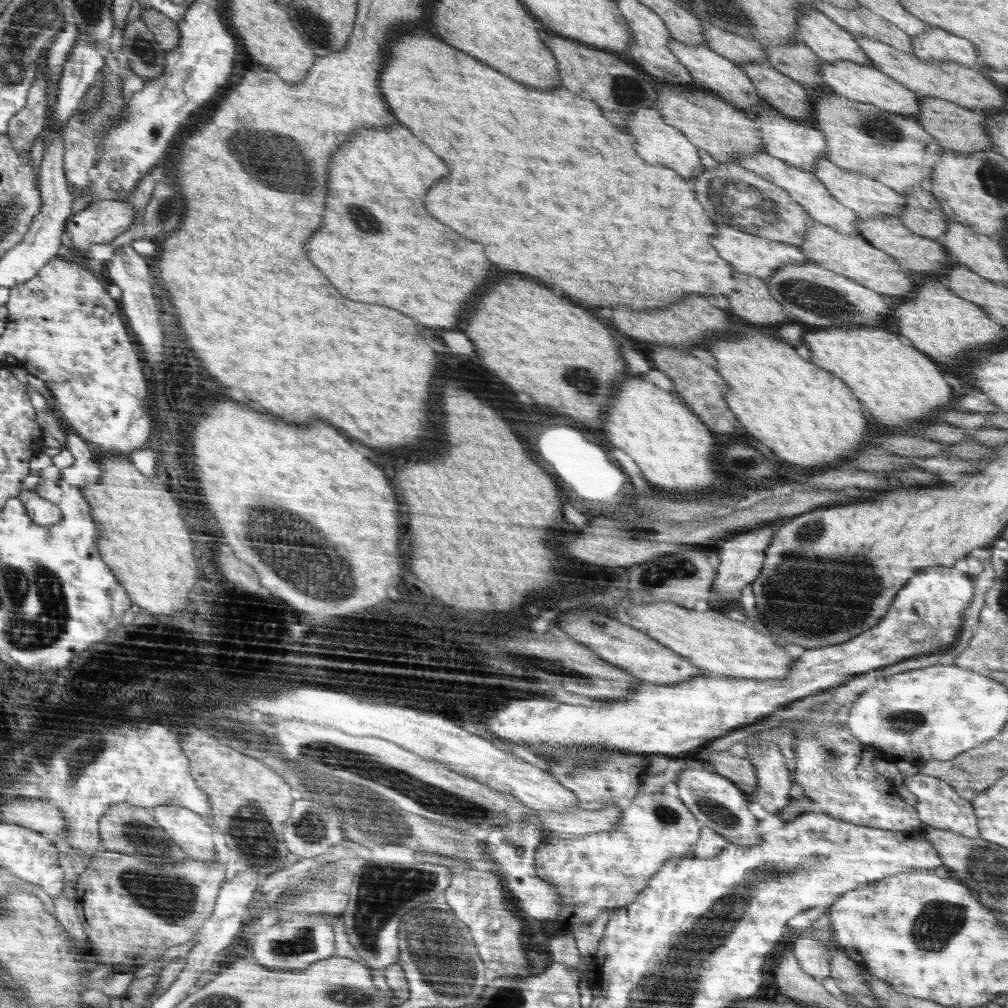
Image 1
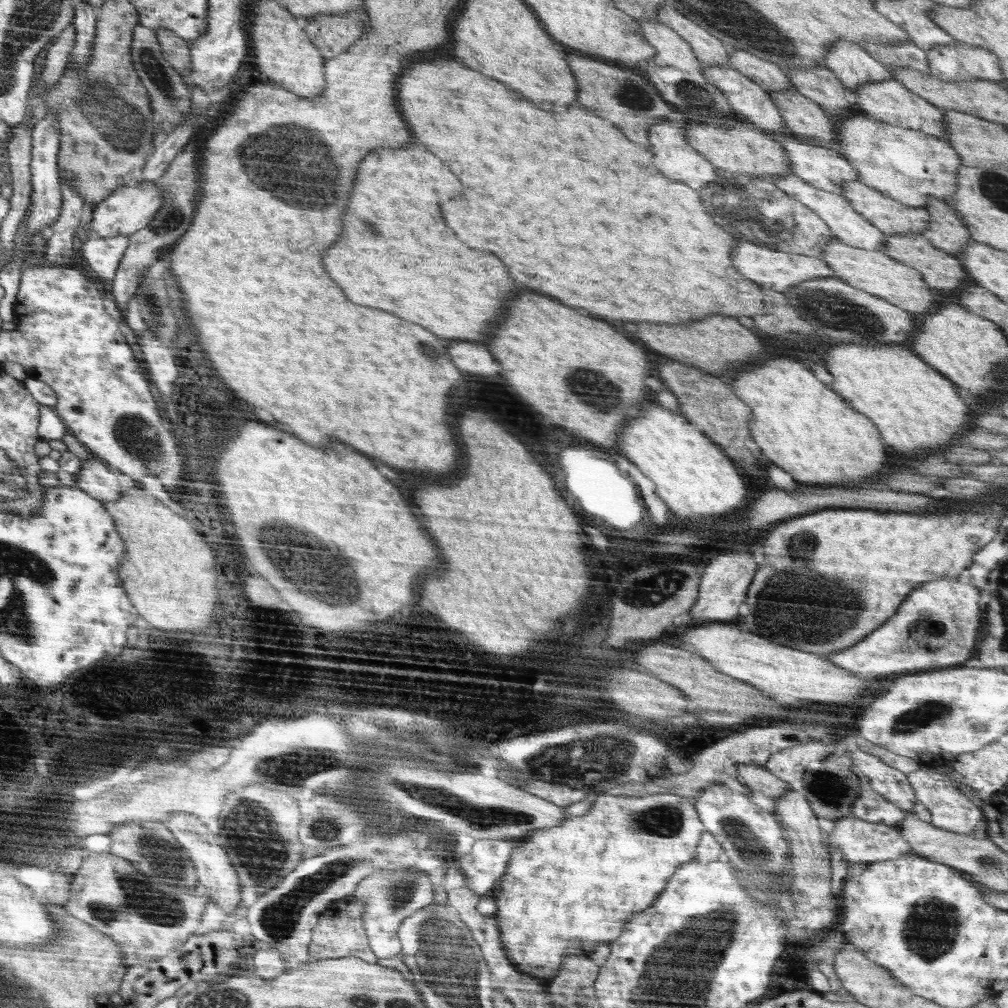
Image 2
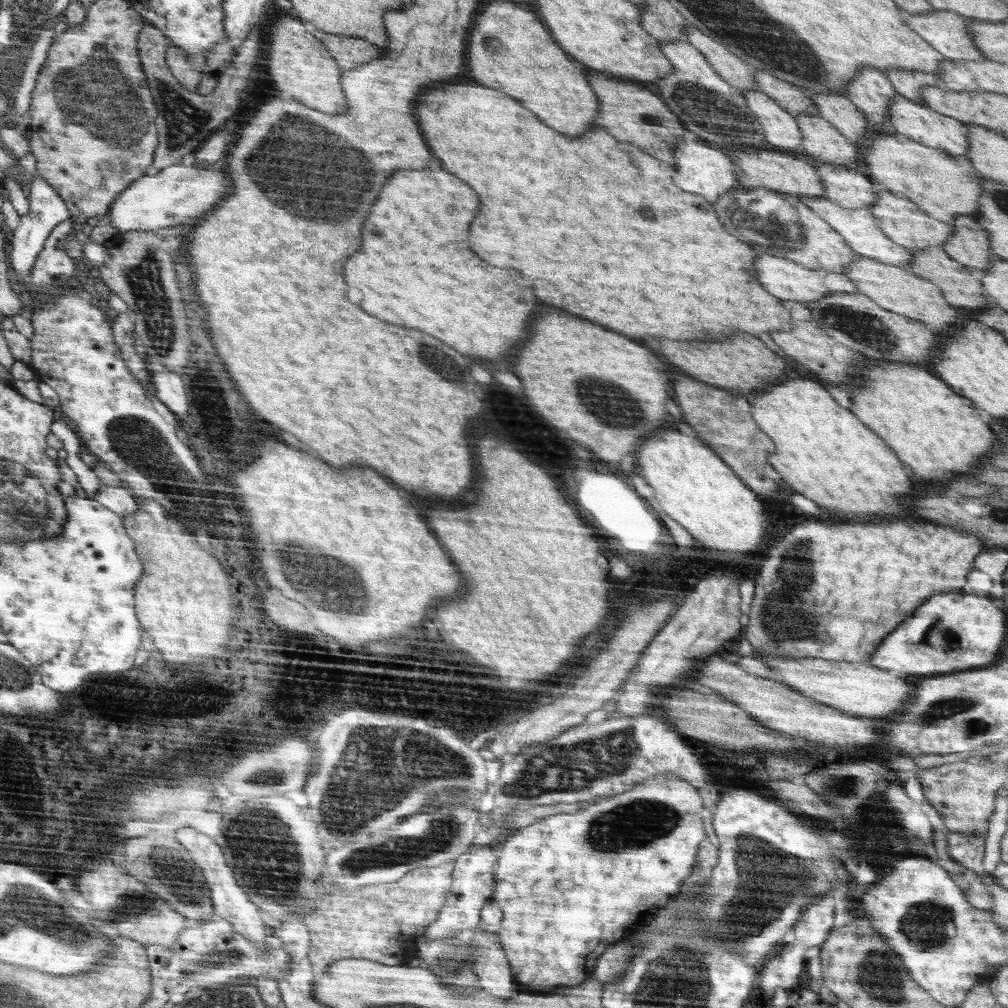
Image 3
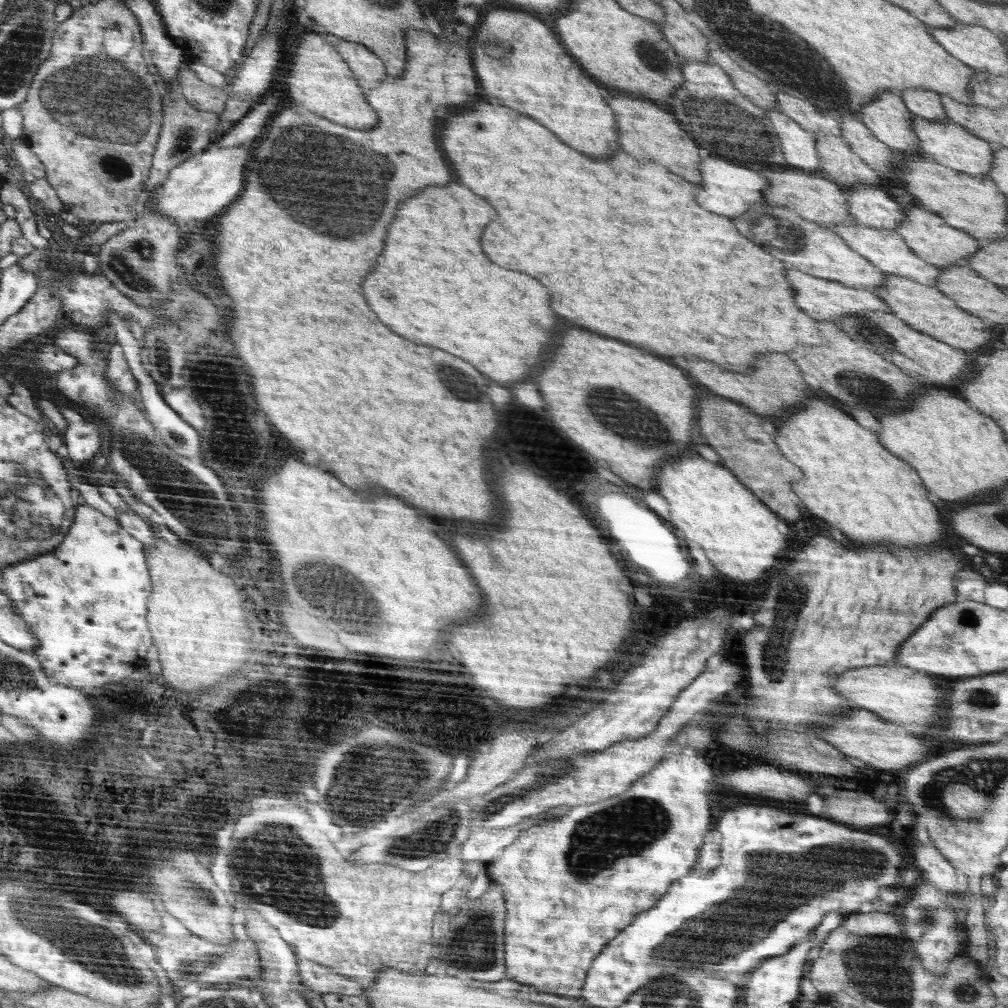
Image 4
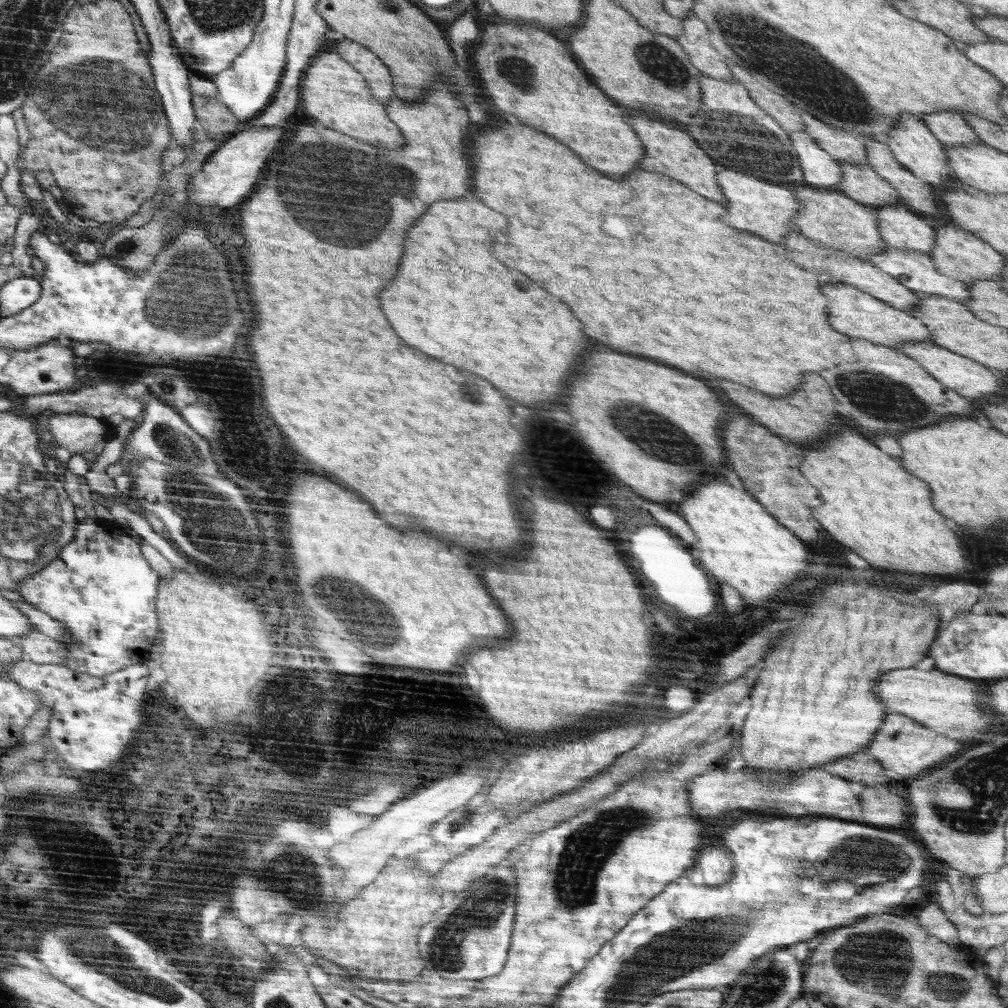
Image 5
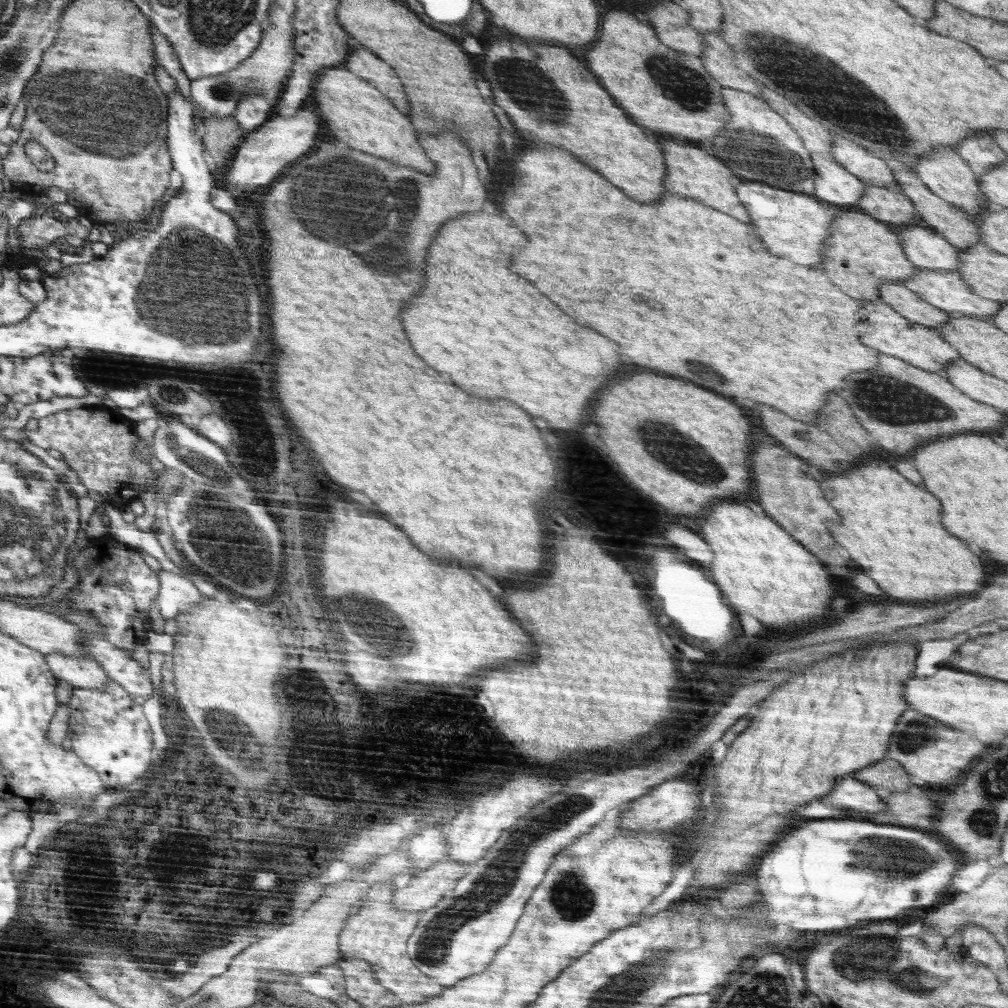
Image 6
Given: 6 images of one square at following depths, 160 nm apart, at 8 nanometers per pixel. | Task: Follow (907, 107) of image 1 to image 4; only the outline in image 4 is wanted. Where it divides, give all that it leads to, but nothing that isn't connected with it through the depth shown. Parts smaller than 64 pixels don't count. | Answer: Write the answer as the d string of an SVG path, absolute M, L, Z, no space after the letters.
M914 115L912 119L914 134L919 138L923 152L939 165L962 171L971 175L987 175L993 163L993 144L978 138L962 125L950 120L935 121Z

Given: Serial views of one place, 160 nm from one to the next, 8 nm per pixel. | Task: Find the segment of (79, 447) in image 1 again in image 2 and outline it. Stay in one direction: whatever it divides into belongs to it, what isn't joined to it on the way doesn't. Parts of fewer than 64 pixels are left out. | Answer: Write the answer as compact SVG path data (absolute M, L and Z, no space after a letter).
M98 457L86 459L75 474L76 487L100 502L116 502L131 482L120 471L108 469Z

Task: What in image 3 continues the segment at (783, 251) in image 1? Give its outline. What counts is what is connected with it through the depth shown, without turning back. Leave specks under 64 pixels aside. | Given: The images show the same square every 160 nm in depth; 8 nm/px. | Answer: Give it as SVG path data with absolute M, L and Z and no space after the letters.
M762 254L756 258L754 262L754 272L758 282L764 286L766 292L774 294L776 298L782 300L796 300L796 302L812 302L817 301L820 297L825 297L833 292L853 293L858 291L854 282L852 282L845 274L829 273L825 270L812 270L786 260L786 258L776 258L776 256L768 256Z

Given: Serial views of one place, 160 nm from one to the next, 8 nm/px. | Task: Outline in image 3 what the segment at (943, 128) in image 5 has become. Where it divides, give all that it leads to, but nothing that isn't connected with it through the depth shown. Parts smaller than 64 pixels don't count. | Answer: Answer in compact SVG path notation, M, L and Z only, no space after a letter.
M888 67L885 73L894 85L896 93L923 105L922 97L919 96L919 90L923 86L943 86L940 77L936 73L909 71L892 67Z

